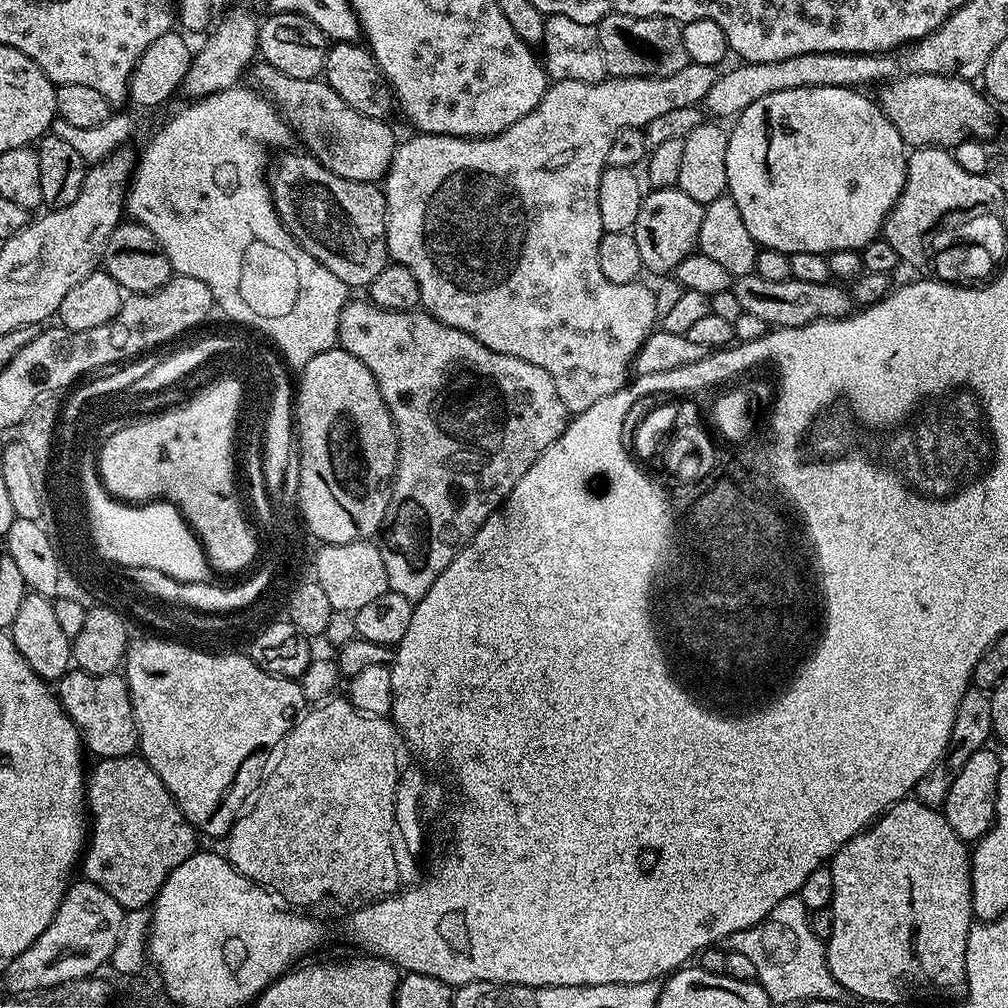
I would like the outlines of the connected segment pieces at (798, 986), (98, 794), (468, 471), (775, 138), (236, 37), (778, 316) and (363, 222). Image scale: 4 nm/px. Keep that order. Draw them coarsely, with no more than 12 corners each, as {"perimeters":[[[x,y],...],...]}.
{"perimeters":[[[787,896],[725,951],[773,1005],[841,1001],[809,909]],[[143,756],[86,776],[83,879],[148,908],[198,833]],[[340,311],[396,427],[380,553],[415,602],[567,430],[542,366]],[[778,90],[735,117],[757,245],[862,249],[904,189],[875,99]],[[236,8],[195,49],[182,85],[199,98],[237,87],[257,59],[257,17]],[[739,277],[730,290],[772,328],[849,315],[832,282]],[[311,154],[271,169],[284,229],[349,289],[390,263],[383,191]]]}

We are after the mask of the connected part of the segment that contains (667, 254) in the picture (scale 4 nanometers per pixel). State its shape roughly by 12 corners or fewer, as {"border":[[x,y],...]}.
{"border":[[678,186],[641,199],[630,229],[645,269],[697,251],[704,205]]}

